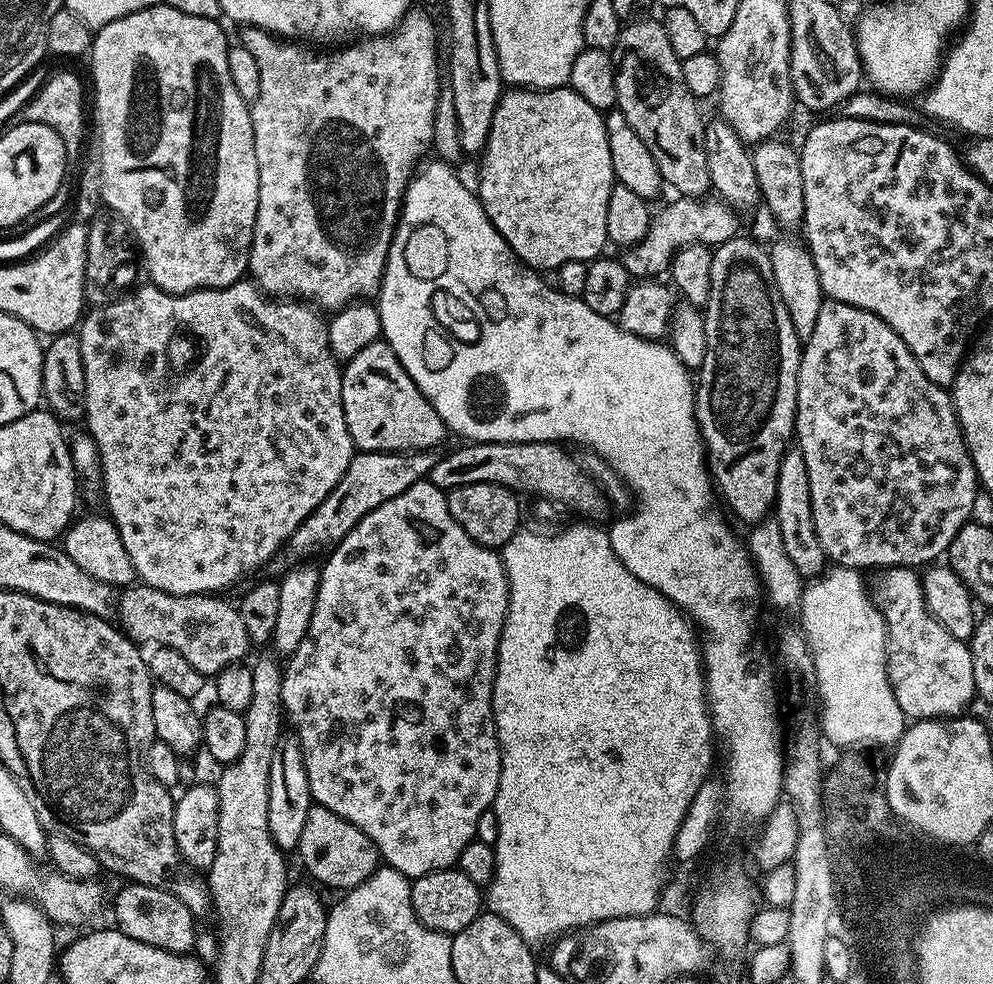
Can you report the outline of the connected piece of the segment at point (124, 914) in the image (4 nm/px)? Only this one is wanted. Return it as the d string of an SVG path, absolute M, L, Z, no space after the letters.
M131 882L123 886L125 888L116 898L115 927L138 942L158 946L167 952L188 954L193 951L198 931L197 921L192 911L173 892L168 891L167 888L155 888Z

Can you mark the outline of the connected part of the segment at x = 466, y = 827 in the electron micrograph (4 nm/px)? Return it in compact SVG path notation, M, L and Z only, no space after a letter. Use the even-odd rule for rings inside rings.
M425 478L414 486L410 486L410 490L390 498L390 502L382 502L382 506L370 510L360 519L358 526L354 526L354 530L350 530L350 534L346 534L338 541L335 547L327 553L327 556L328 561L320 568L318 598L314 602L314 618L310 618L310 630L306 634L306 638L302 638L298 650L294 650L283 665L284 681L280 695L280 702L284 706L287 723L290 728L292 724L293 729L291 728L291 731L300 742L313 801L326 810L346 818L346 822L358 826L358 830L362 830L362 834L366 834L370 838L370 842L376 844L377 850L380 851L381 861L394 870L400 871L406 877L415 878L424 876L427 872L437 872L443 868L453 867L462 852L466 850L466 846L476 840L478 818L482 818L482 814L489 811L492 803L496 801L498 778L500 777L500 743L496 737L496 723L492 717L492 683L496 677L496 651L500 648L500 635L504 629L504 619L508 613L508 575L504 572L504 561L501 553L474 542L474 538L470 538L470 534L466 534L466 530L462 530L462 526L458 526L458 522L454 522L454 514L450 514L445 489L434 486Z

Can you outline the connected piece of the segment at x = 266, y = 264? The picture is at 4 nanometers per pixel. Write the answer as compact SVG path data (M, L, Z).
M412 10L391 34L366 38L355 46L328 51L274 36L261 28L244 26L239 32L239 43L244 44L250 54L254 54L260 74L258 98L250 104L254 126L254 154L258 158L258 214L248 259L251 279L261 292L273 298L299 298L301 301L311 302L320 310L339 310L361 298L375 297L380 291L380 279L384 276L390 242L396 229L396 221L400 219L404 190L408 186L410 173L421 163L420 155L423 154L424 147L427 149L432 143L435 106L442 85L442 64L436 59L439 56L441 59L442 52L441 49L440 52L436 49L436 28L432 25L431 18L424 12Z

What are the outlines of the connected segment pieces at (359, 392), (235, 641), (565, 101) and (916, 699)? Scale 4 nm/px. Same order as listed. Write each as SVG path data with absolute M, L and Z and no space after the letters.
M383 339L358 350L343 365L342 406L353 445L361 452L427 452L439 449L446 437L442 418L406 374L394 350Z
M125 587L119 593L114 612L117 617L120 615L118 624L124 635L137 644L178 650L206 678L215 678L231 664L241 663L248 648L253 647L235 603L227 604L216 594L179 596L157 588L136 587Z
M567 86L543 90L509 87L501 95L498 106L494 110L494 118L490 122L490 134L486 138L486 146L479 160L480 188L478 187L478 195L480 205L486 210L490 222L498 230L498 234L502 234L502 238L506 238L510 250L514 250L514 254L523 264L537 270L545 270L544 268L555 270L561 268L566 262L574 262L575 260L591 262L603 253L600 251L608 244L606 205L610 203L610 190L613 184L617 183L617 179L614 174L614 166L610 162L610 142L606 142L606 126L601 109L590 106L590 102L586 102L586 98L582 98Z
M885 568L879 573L876 589L870 595L877 610L884 616L888 631L888 681L894 690L894 698L909 721L955 718L976 696L974 686L974 662L965 641L954 638L930 614L920 586L921 573L915 568Z

